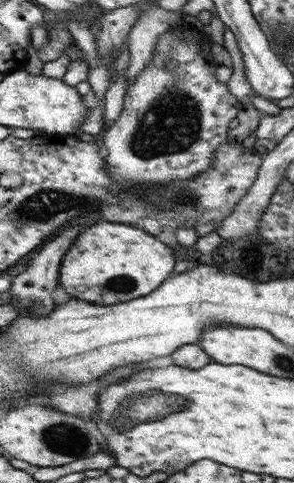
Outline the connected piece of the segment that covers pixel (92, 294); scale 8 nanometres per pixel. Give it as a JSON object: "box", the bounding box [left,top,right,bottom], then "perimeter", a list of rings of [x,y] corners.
{"box":[59,222,176,306],"perimeter":[[[112,222],[90,226],[84,234],[80,234],[80,238],[76,238],[76,246],[68,250],[68,258],[63,258],[59,285],[74,298],[100,302],[106,306],[150,294],[168,279],[176,260],[174,250],[169,245],[156,240],[156,235],[150,231],[146,232],[132,228],[132,225]]]}

